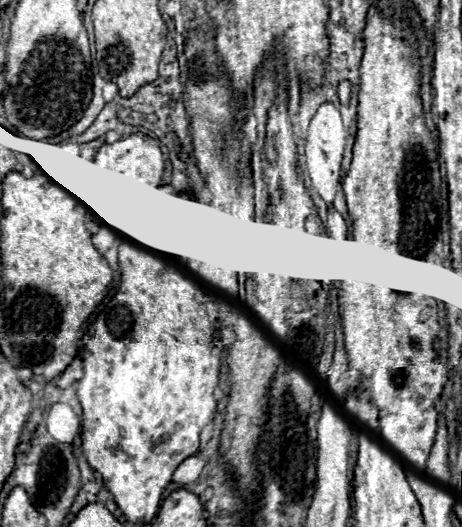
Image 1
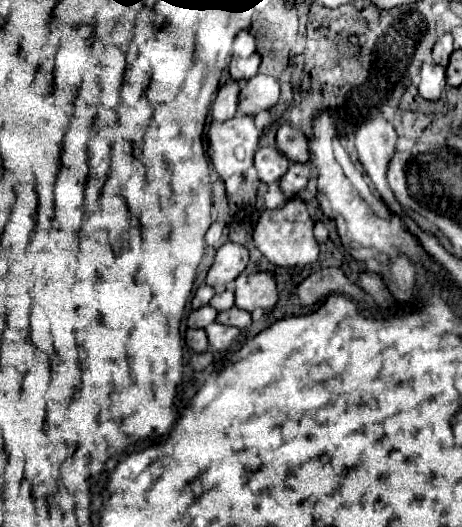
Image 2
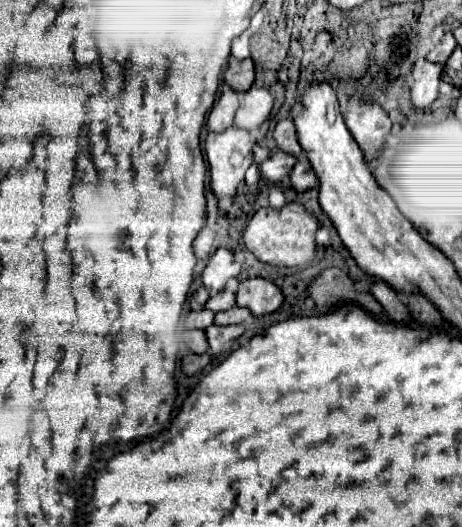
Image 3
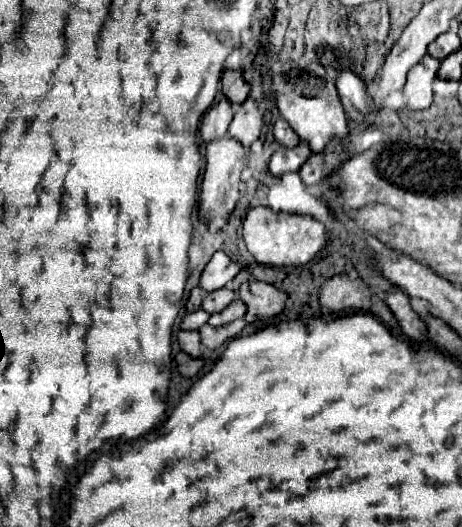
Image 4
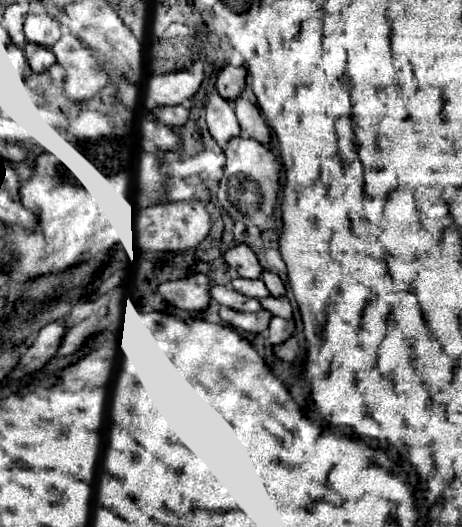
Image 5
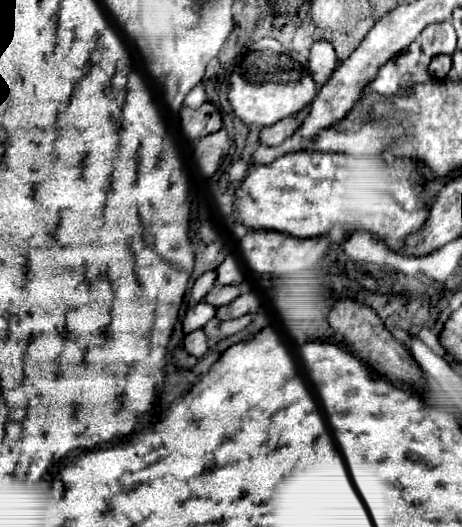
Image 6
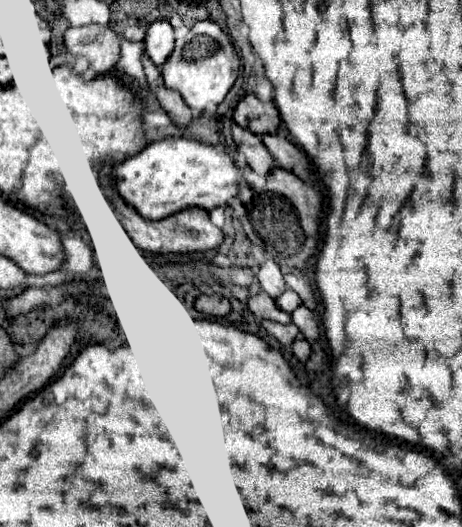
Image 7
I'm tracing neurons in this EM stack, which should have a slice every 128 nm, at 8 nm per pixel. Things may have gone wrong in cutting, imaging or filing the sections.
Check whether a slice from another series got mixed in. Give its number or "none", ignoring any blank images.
1

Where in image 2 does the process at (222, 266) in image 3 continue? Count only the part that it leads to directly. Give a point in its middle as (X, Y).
(230, 262)

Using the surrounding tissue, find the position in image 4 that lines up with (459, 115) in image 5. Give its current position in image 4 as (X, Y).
(5, 124)

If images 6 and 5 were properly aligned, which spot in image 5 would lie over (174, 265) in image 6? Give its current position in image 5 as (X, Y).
(308, 260)

